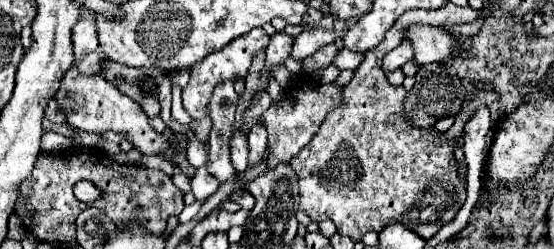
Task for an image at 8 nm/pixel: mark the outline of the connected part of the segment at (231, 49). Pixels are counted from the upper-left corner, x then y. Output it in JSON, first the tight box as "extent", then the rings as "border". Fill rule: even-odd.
{"extent":[183,29,271,119],"border":[[[253,29],[251,33],[241,35],[241,37],[233,39],[231,43],[227,43],[223,49],[219,49],[219,51],[207,55],[205,59],[197,61],[191,67],[191,79],[189,79],[187,87],[183,89],[183,107],[185,107],[185,111],[193,119],[205,119],[205,117],[209,117],[209,101],[213,97],[215,87],[221,81],[239,81],[239,79],[245,79],[247,73],[249,73],[249,67],[253,63],[255,53],[257,51],[265,51],[269,41],[271,41],[271,37],[263,29]]]}

